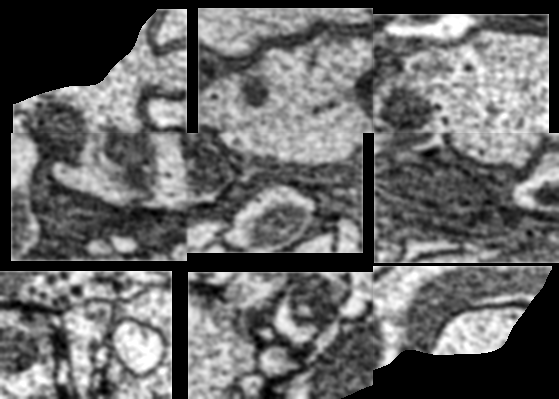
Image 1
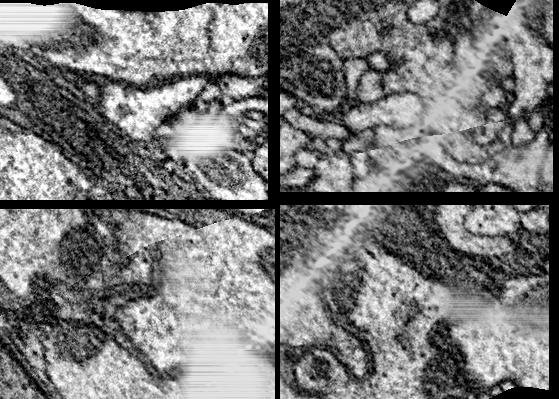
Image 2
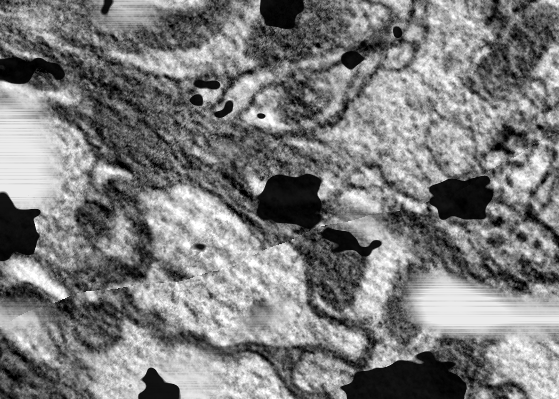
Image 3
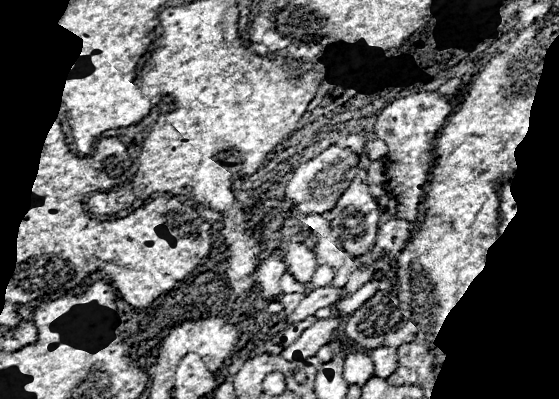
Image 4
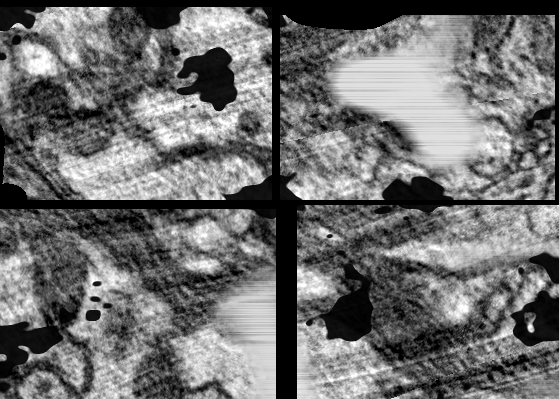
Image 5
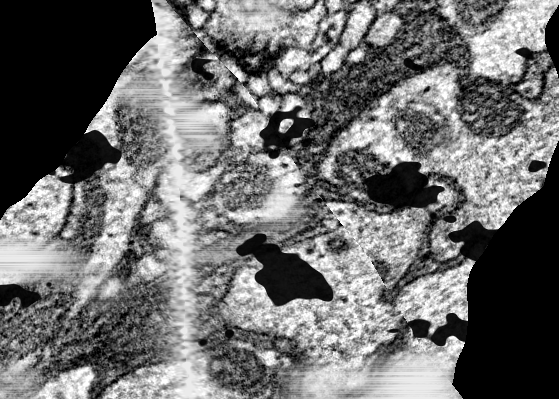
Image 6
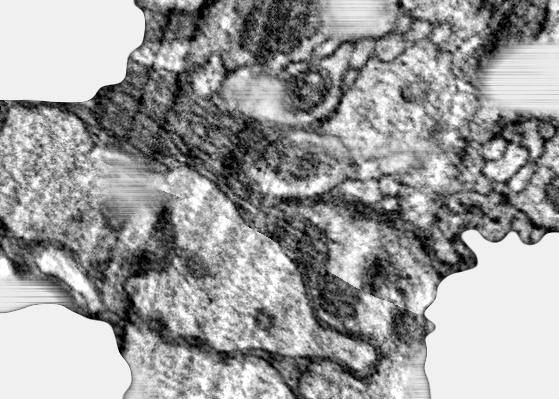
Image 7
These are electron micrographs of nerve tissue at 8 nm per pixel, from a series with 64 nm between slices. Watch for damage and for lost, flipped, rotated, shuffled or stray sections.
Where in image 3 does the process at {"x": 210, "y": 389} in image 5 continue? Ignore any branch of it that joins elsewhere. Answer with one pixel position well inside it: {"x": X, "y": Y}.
{"x": 481, "y": 396}

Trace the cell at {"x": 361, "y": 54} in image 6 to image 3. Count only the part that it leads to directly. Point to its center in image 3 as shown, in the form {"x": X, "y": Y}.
{"x": 475, "y": 260}

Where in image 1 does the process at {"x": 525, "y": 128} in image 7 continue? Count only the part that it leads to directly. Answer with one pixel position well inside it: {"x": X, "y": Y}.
{"x": 65, "y": 384}

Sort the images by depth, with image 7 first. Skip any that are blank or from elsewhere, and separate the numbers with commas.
7, 3, 1, 6, 5, 2, 4

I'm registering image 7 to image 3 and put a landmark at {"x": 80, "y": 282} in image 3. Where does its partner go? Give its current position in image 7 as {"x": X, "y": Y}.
{"x": 103, "y": 276}

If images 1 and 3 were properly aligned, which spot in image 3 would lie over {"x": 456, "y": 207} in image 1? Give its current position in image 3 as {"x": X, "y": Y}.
{"x": 121, "y": 108}

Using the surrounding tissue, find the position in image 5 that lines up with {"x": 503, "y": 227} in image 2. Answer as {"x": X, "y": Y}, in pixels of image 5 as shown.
{"x": 220, "y": 251}

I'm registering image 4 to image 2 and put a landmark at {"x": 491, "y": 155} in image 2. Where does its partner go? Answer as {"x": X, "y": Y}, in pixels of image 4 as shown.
{"x": 241, "y": 396}

